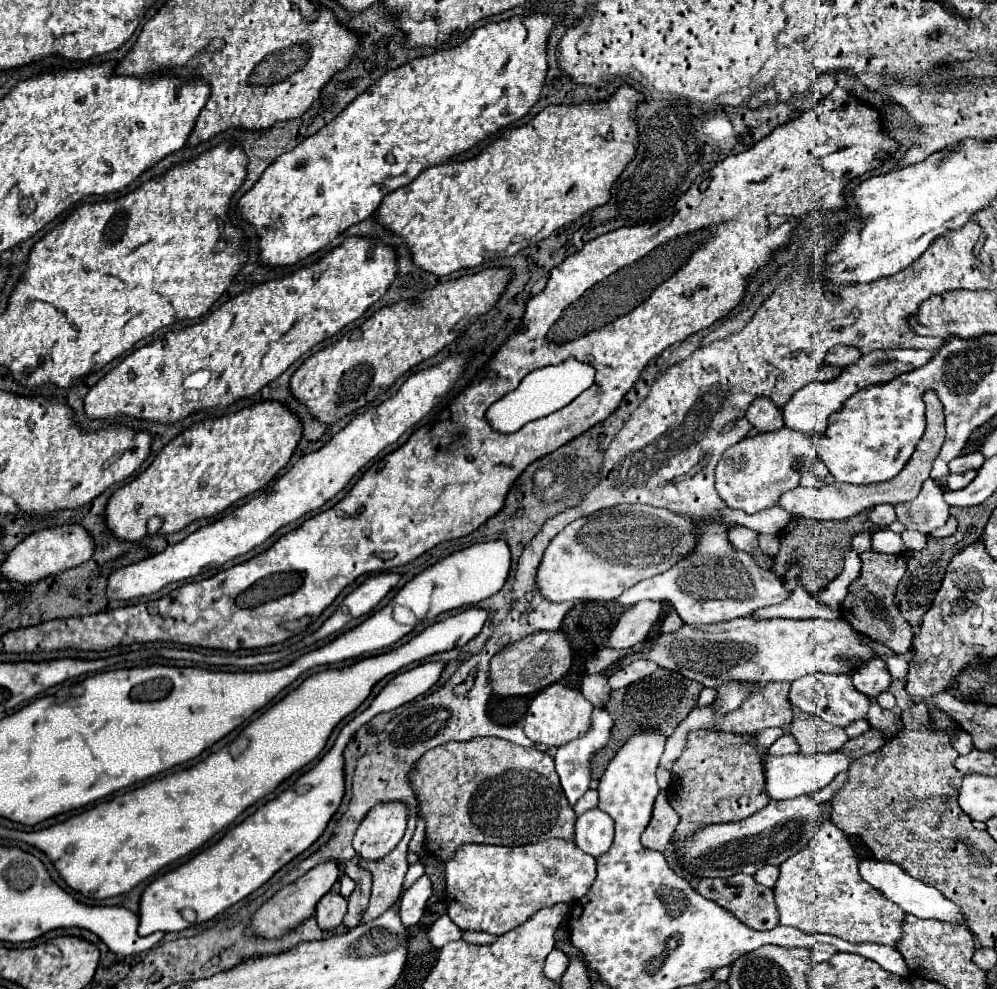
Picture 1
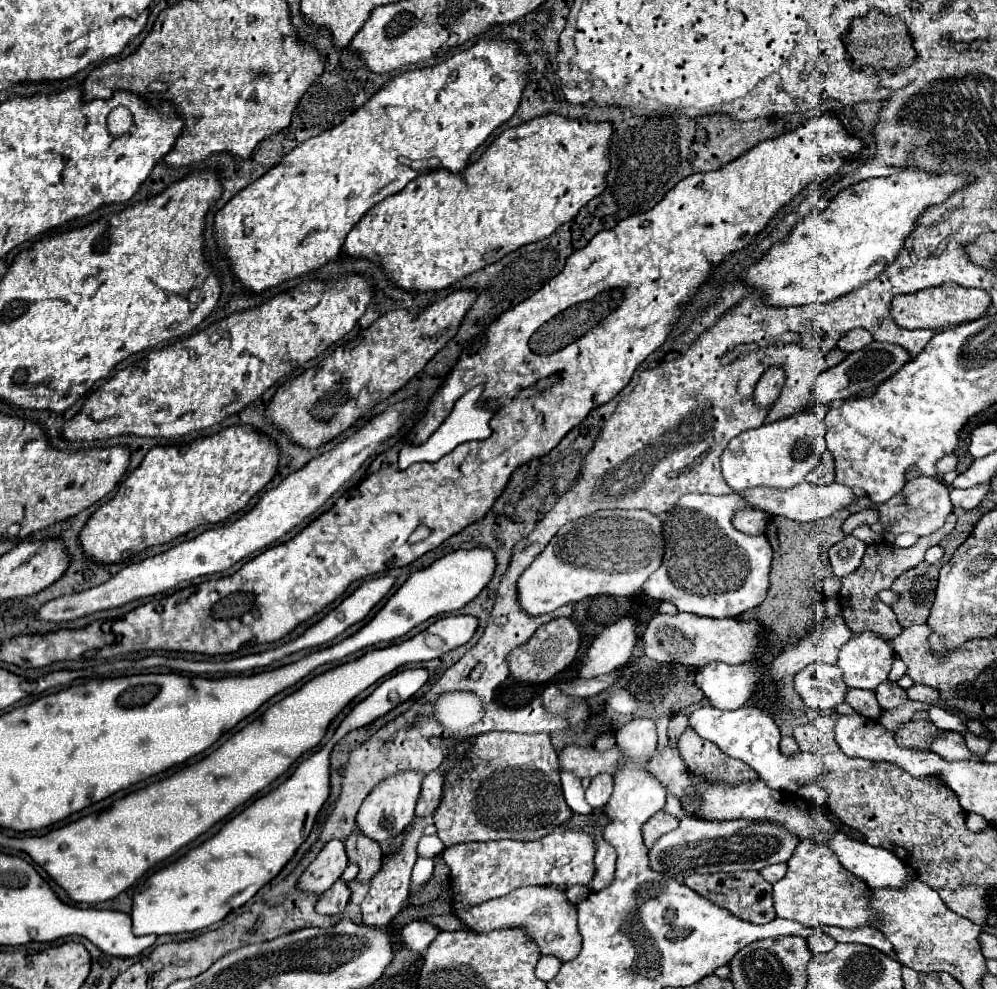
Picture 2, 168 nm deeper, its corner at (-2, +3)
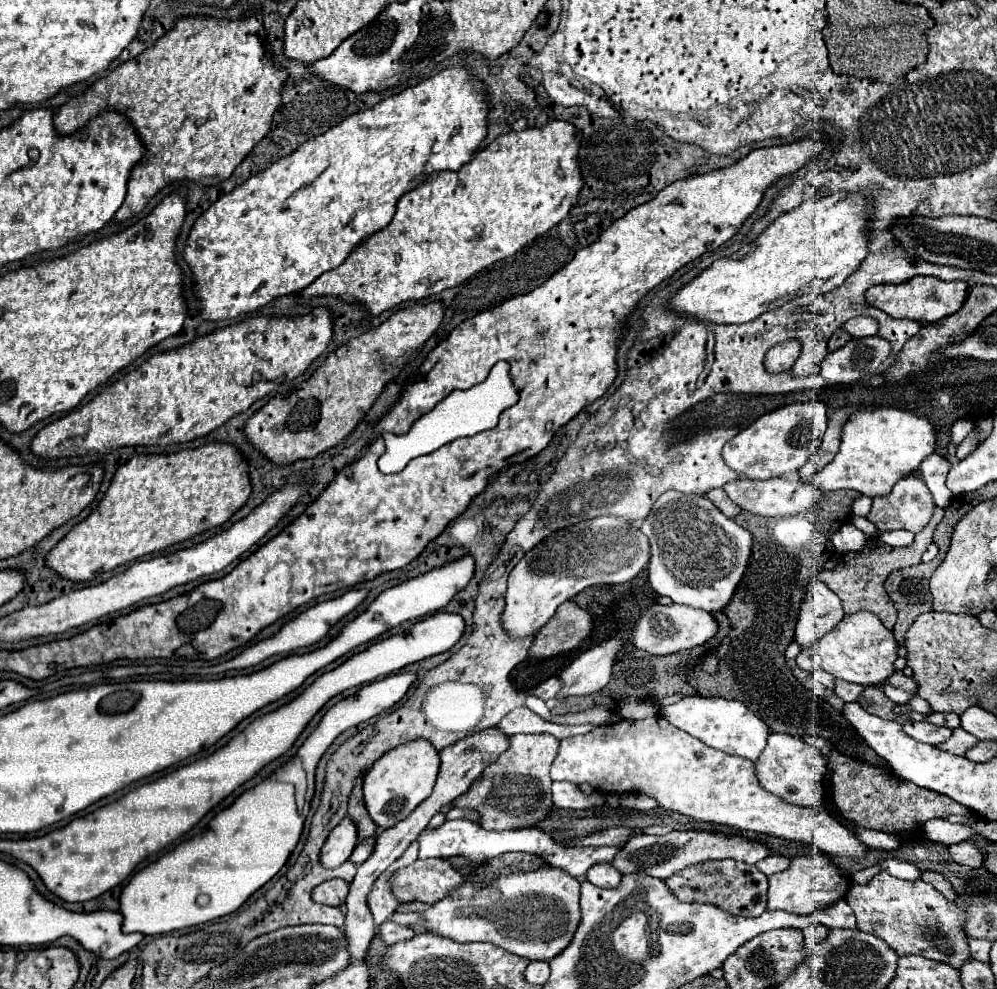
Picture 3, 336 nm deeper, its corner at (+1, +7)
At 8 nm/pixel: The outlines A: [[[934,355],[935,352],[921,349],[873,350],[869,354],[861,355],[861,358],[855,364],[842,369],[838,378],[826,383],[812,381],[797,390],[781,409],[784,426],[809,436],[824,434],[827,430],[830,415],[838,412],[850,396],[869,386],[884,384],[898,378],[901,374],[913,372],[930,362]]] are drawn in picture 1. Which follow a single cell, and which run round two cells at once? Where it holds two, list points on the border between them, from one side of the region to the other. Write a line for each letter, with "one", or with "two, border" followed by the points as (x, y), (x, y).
A: one

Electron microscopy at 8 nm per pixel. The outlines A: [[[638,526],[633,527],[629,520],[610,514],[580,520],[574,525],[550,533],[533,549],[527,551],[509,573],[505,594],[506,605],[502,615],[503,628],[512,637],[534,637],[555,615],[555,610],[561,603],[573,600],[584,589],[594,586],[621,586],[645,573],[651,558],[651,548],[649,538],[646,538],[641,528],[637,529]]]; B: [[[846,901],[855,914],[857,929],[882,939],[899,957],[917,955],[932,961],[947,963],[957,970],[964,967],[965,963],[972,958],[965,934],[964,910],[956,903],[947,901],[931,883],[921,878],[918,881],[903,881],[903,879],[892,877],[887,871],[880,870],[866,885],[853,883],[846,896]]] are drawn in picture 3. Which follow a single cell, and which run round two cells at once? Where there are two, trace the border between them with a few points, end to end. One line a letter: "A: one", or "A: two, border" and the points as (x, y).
A: one
B: one

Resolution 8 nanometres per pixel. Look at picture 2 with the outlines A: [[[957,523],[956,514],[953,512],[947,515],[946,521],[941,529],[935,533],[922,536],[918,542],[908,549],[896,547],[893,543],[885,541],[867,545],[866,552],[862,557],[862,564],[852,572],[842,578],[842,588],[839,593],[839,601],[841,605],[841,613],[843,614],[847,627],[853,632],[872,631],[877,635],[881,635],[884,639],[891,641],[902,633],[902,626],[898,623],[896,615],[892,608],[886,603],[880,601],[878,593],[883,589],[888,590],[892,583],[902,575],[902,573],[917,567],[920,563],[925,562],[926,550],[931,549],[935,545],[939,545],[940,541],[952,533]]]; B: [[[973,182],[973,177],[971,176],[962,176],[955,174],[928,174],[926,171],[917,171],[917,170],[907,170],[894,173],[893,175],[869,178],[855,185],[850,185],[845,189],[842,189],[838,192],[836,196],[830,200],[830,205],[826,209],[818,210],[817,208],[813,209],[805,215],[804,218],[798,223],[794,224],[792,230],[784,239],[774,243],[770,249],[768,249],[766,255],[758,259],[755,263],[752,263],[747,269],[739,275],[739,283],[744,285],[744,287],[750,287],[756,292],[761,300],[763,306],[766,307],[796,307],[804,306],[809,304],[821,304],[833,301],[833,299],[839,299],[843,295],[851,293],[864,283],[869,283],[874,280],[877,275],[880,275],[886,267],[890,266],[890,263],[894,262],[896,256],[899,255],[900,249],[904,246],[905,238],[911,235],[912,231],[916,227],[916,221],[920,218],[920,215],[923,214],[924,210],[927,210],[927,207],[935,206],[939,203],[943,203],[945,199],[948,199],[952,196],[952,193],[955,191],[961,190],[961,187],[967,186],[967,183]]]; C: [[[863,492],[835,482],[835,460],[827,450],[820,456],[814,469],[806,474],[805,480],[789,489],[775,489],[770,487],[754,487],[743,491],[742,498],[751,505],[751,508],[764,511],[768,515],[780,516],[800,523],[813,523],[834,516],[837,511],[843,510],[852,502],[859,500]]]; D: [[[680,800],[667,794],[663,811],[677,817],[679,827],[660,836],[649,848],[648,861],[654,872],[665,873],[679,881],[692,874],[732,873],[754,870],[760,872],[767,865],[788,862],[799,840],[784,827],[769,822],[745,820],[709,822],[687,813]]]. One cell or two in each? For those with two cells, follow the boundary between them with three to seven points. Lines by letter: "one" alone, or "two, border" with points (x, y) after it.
A: one
B: one
C: two, border (804, 480), (821, 485), (834, 482)
D: one

